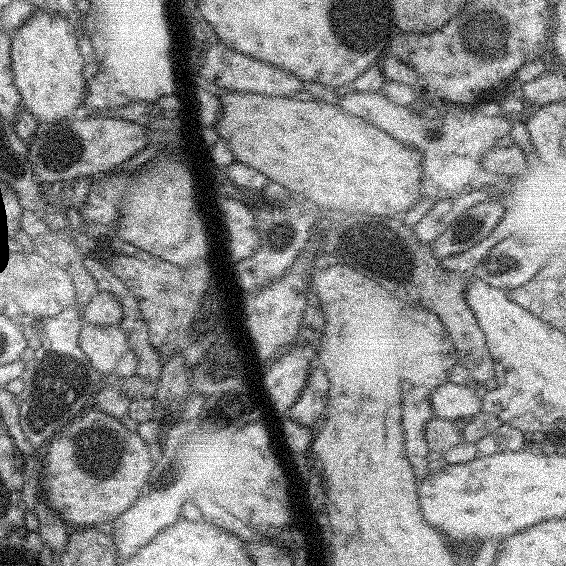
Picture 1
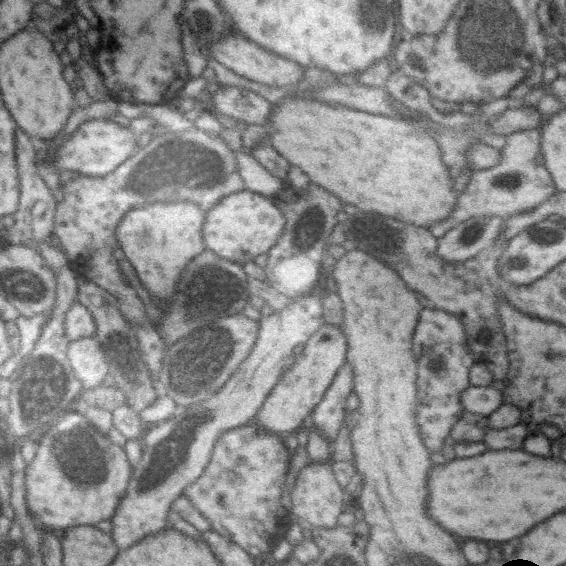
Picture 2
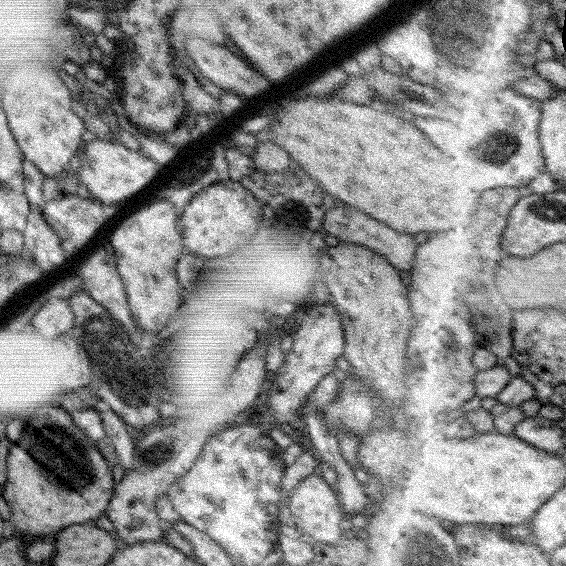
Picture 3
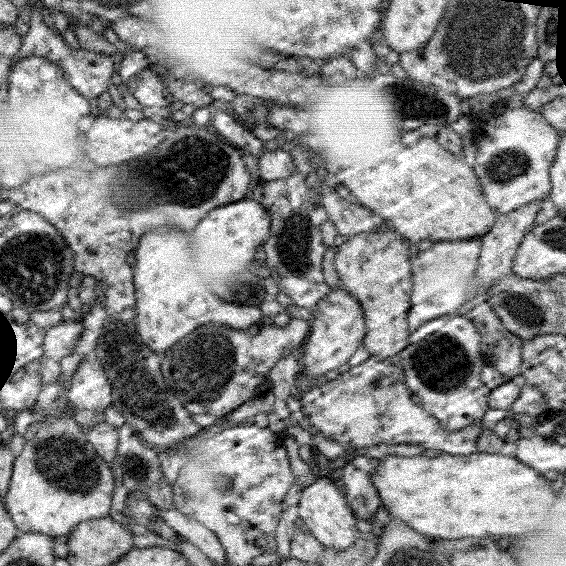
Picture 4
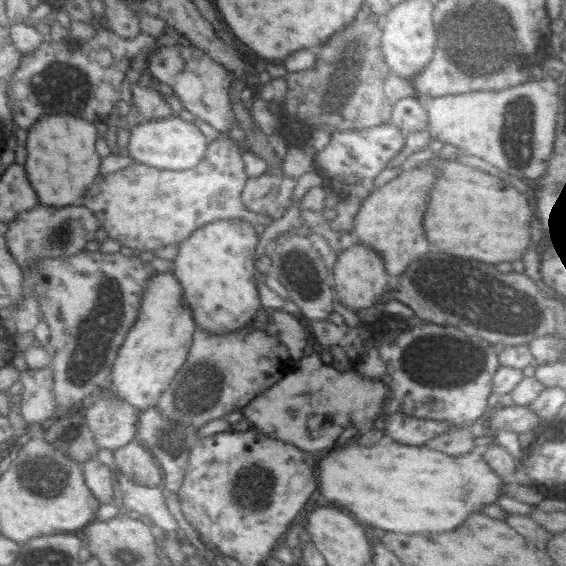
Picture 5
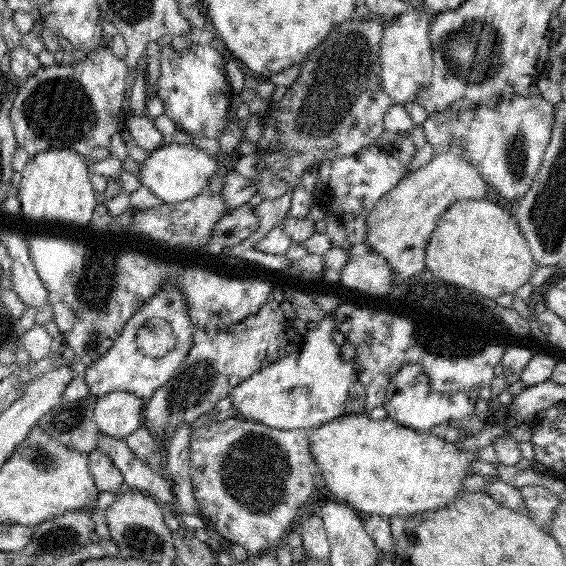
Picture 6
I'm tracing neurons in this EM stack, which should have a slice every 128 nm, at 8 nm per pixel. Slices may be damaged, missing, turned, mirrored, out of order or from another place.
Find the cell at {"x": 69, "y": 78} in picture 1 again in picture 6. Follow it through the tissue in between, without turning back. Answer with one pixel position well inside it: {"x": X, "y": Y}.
{"x": 57, "y": 199}

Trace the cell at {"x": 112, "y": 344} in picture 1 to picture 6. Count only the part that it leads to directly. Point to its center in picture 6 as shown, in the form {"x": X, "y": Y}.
{"x": 119, "y": 415}

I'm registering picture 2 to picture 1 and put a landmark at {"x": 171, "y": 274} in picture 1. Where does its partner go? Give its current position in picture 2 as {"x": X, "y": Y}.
{"x": 143, "y": 280}

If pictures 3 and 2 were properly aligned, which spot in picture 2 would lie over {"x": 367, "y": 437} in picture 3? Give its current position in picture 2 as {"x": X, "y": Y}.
{"x": 375, "y": 434}

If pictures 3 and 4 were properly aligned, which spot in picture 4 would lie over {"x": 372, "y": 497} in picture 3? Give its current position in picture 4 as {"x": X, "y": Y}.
{"x": 377, "y": 491}

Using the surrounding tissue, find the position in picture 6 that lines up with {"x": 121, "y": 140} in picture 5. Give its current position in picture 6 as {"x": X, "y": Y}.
{"x": 114, "y": 167}

